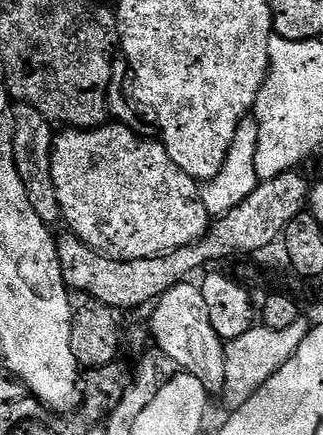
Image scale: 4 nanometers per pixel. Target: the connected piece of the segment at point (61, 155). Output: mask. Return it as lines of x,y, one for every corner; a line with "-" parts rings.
107,122
100,128
66,128
59,131
55,135
54,148
50,152
50,169
58,199
57,211
62,212
63,218
66,219
65,227
69,231
75,232
87,246
95,248
97,252
103,252
105,256
110,256
114,260
139,260
140,258
163,256
166,252
196,242
210,229
212,217
208,214
208,210
204,210
199,181
184,174
184,170
180,170
180,166
176,166
172,162
172,158
168,158
168,150
157,139
143,138
131,128
126,128
120,123

